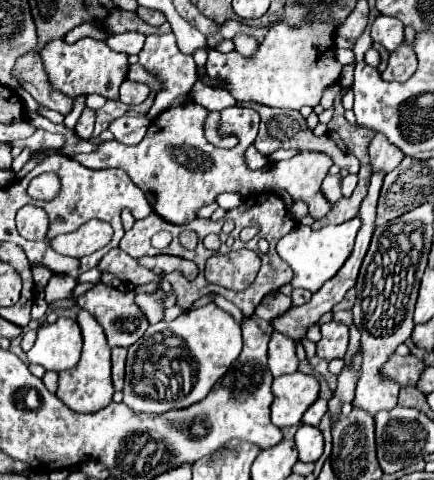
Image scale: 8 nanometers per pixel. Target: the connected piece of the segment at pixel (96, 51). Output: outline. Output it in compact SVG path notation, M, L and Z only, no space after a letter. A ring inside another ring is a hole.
M83 37L77 43L69 45L63 39L53 39L41 47L39 55L43 59L49 83L55 91L61 91L71 99L81 93L97 93L107 99L119 99L119 85L127 75L129 63L125 53L109 51L105 41Z

